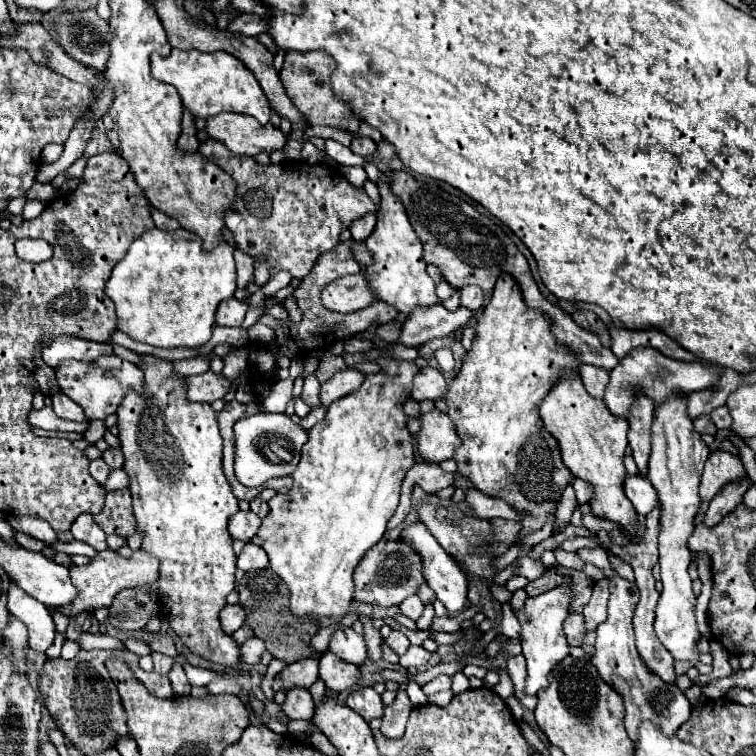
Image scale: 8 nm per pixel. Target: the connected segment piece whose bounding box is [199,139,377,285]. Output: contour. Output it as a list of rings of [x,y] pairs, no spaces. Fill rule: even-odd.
[[[207,139],[199,145],[199,153],[221,167],[227,175],[237,183],[237,199],[225,215],[225,225],[233,233],[237,247],[253,257],[265,255],[265,261],[257,261],[255,267],[255,283],[265,285],[277,271],[291,271],[293,277],[303,279],[319,259],[319,255],[331,251],[339,243],[339,235],[347,229],[355,219],[361,219],[367,213],[375,213],[375,203],[367,197],[361,187],[351,185],[343,175],[333,173],[327,165],[315,163],[309,165],[305,161],[289,161],[279,165],[259,165],[251,157],[233,155],[221,141]]]

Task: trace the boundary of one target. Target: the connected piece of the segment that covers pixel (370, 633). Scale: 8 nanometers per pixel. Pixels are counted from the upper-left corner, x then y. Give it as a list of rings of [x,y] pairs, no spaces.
[[[359,617],[359,621],[365,627],[365,641],[367,641],[367,647],[369,647],[369,659],[373,659],[373,661],[381,659],[381,655],[383,655],[381,653],[381,641],[383,641],[381,633],[377,633],[373,629],[373,623],[371,623],[369,617]]]

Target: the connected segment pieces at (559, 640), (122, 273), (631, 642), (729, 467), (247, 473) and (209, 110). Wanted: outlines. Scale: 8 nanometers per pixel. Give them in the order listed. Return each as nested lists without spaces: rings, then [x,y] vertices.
[[[555,587],[547,593],[541,593],[537,597],[529,597],[523,605],[523,609],[515,611],[515,617],[521,625],[519,629],[519,641],[521,641],[521,647],[523,647],[523,655],[527,659],[527,687],[525,687],[525,693],[527,695],[537,695],[539,689],[547,687],[549,681],[549,673],[551,669],[563,659],[569,655],[569,645],[567,645],[567,639],[563,635],[563,621],[567,619],[569,615],[569,603],[573,599],[573,589],[571,587]]]
[[[151,229],[133,241],[127,255],[113,267],[113,273],[105,285],[105,295],[115,303],[117,329],[129,335],[133,341],[141,341],[153,347],[201,347],[211,339],[215,325],[215,309],[223,299],[233,297],[237,289],[237,273],[233,261],[233,247],[221,241],[213,251],[203,251],[201,239],[187,231],[161,231]]]
[[[583,547],[577,551],[577,555],[585,563],[597,565],[605,577],[611,581],[611,599],[609,599],[609,617],[605,623],[597,627],[597,643],[595,643],[595,655],[593,665],[601,673],[601,677],[615,687],[615,691],[623,697],[625,703],[625,729],[633,741],[637,741],[637,731],[643,721],[651,721],[653,725],[661,727],[665,735],[675,735],[677,729],[689,719],[691,705],[685,699],[685,695],[675,687],[675,683],[663,683],[657,675],[653,675],[643,663],[635,647],[635,635],[633,635],[633,613],[639,603],[639,591],[637,585],[631,581],[621,579],[609,563],[607,551],[603,547]]]
[[[721,449],[713,451],[705,461],[705,471],[701,477],[701,487],[699,487],[701,499],[711,501],[723,485],[731,481],[739,481],[743,475],[745,475],[745,469],[739,457]]]
[[[257,413],[239,419],[235,433],[235,475],[245,487],[261,487],[271,477],[291,475],[299,463],[307,433],[283,413]]]
[[[173,49],[171,55],[161,57],[161,55],[151,55],[151,73],[155,79],[173,85],[181,99],[183,105],[195,115],[209,119],[219,113],[245,113],[255,117],[261,125],[269,123],[271,117],[271,107],[261,91],[261,85],[253,77],[253,73],[233,55],[229,53],[201,53],[201,51],[181,51]]]

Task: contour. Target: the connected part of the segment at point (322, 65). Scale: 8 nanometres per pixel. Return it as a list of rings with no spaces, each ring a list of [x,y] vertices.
[[[287,51],[285,55],[285,63],[283,63],[283,69],[279,71],[281,75],[281,83],[289,95],[289,99],[293,101],[293,105],[305,115],[307,123],[309,125],[329,125],[329,127],[339,127],[339,129],[345,129],[345,131],[357,131],[359,129],[359,117],[353,113],[351,107],[347,107],[347,103],[343,99],[339,99],[333,89],[331,89],[331,73],[335,71],[335,63],[333,63],[333,57],[327,53],[327,51],[309,51],[307,55],[305,53],[297,53],[297,51]]]

